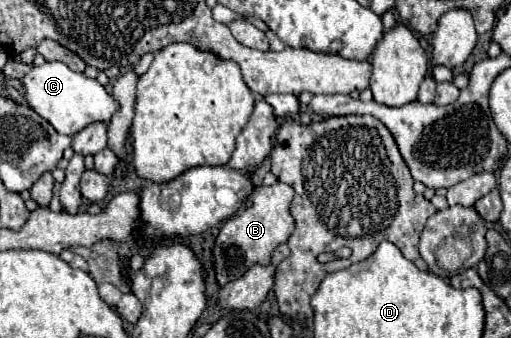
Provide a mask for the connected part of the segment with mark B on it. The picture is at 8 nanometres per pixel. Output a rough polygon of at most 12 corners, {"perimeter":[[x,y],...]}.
{"perimeter":[[261,185],[213,247],[221,287],[293,231],[293,189]]}

